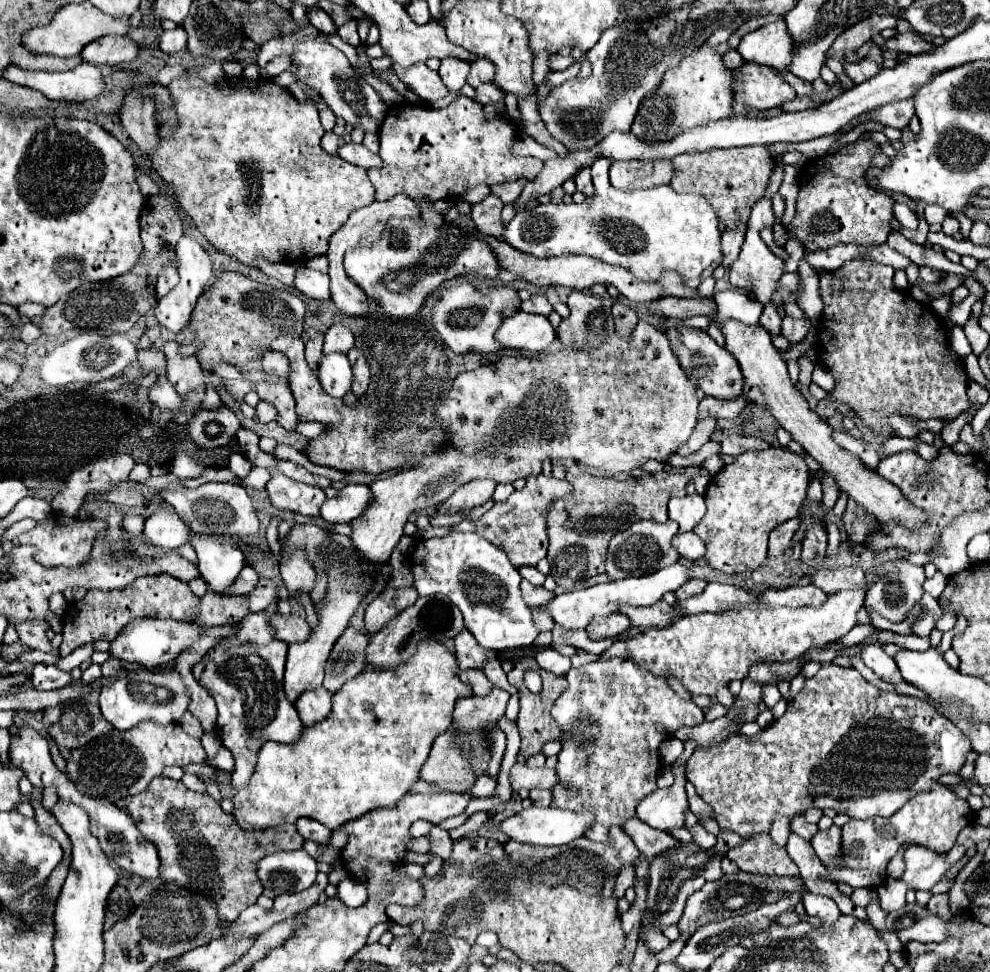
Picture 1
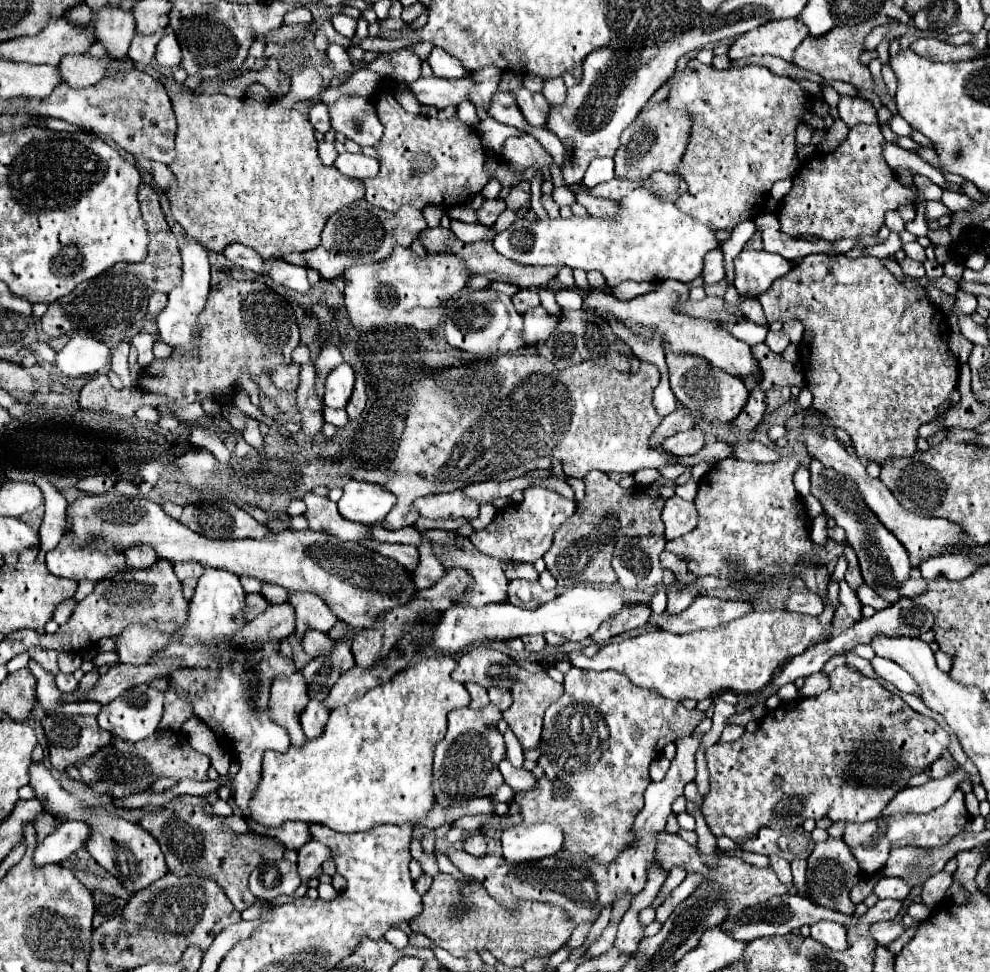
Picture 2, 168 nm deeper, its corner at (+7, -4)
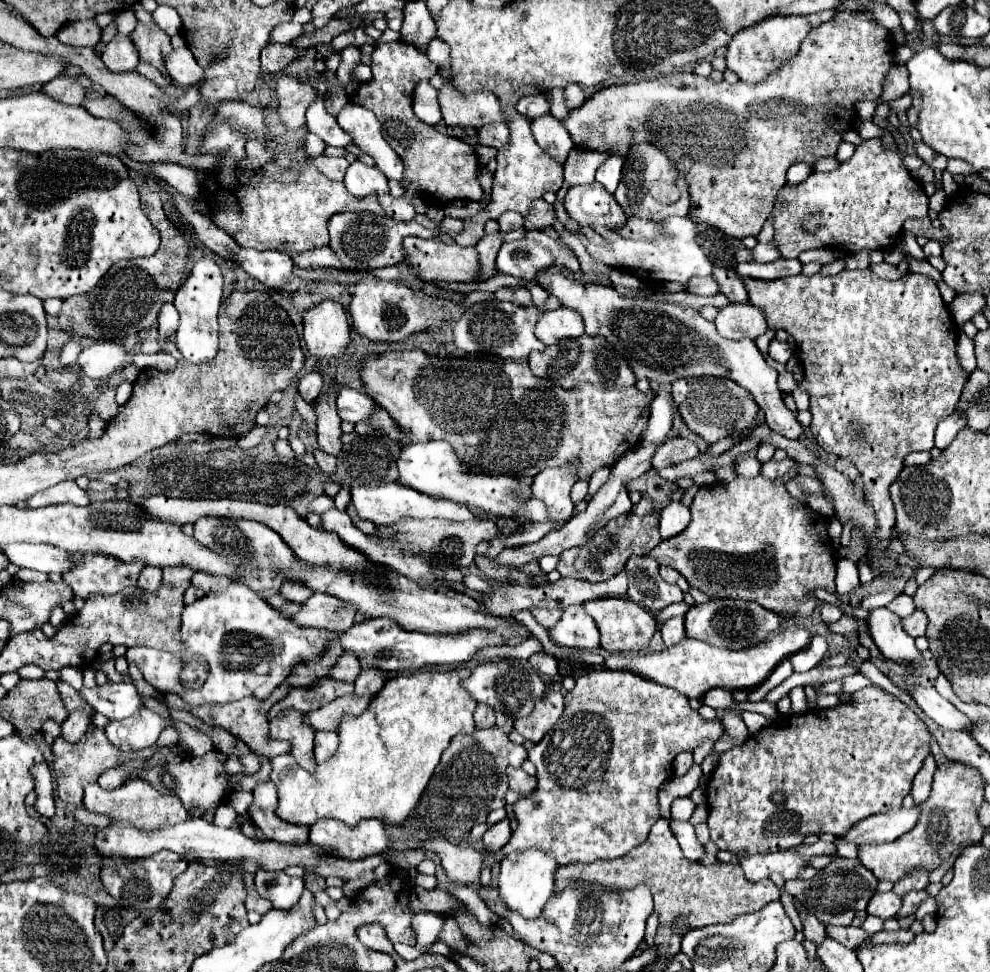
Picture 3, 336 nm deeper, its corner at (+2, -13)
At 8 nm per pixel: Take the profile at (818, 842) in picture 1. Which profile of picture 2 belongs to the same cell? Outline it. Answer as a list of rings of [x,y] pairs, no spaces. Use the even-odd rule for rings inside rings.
[[[829,837],[827,841],[817,843],[807,859],[807,899],[821,907],[851,915],[855,911],[855,903],[849,899],[849,893],[859,883],[859,879],[861,879],[859,863],[849,851],[849,847],[843,843],[843,839]]]

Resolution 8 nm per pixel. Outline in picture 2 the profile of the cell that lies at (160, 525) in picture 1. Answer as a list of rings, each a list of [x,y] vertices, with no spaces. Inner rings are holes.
[[[133,547],[125,553],[125,557],[127,557],[127,567],[133,571],[149,569],[157,561],[157,555],[153,555],[153,551],[149,551],[149,547]]]

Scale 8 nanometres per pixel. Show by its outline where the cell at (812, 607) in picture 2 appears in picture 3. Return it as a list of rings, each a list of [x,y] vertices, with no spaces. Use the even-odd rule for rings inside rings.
[[[842,616],[838,622],[834,622],[834,624],[828,624],[830,626],[830,630],[832,632],[836,632],[836,634],[850,634],[850,632],[858,632],[858,628],[860,626],[864,626],[864,622],[862,620],[856,620],[856,618],[848,618],[848,616]]]

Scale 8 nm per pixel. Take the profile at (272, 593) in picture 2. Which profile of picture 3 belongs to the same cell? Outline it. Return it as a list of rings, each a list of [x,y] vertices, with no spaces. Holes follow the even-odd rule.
[[[284,582],[280,588],[280,594],[286,596],[286,600],[298,602],[298,604],[304,604],[312,596],[312,592],[308,588],[304,588],[302,584],[296,584],[296,582]]]

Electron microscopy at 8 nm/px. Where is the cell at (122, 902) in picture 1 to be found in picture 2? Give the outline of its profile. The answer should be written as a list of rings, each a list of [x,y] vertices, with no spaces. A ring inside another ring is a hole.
[[[95,891],[93,897],[95,897],[95,915],[93,915],[93,927],[95,929],[101,923],[105,923],[107,919],[111,919],[113,915],[117,915],[117,913],[123,911],[123,903],[117,897],[113,897],[113,895]]]

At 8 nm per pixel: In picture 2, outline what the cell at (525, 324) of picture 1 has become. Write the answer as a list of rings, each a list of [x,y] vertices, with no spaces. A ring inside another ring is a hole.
[[[541,305],[529,309],[523,315],[523,319],[525,319],[523,335],[525,335],[527,345],[535,345],[539,341],[547,341],[549,335],[553,333],[553,327],[557,327],[557,323],[559,323],[559,317],[547,313]]]

